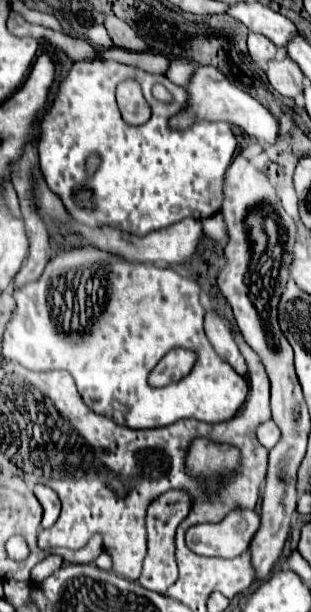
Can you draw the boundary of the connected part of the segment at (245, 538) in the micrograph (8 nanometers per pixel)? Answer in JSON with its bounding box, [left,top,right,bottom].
[186,509,260,559]

